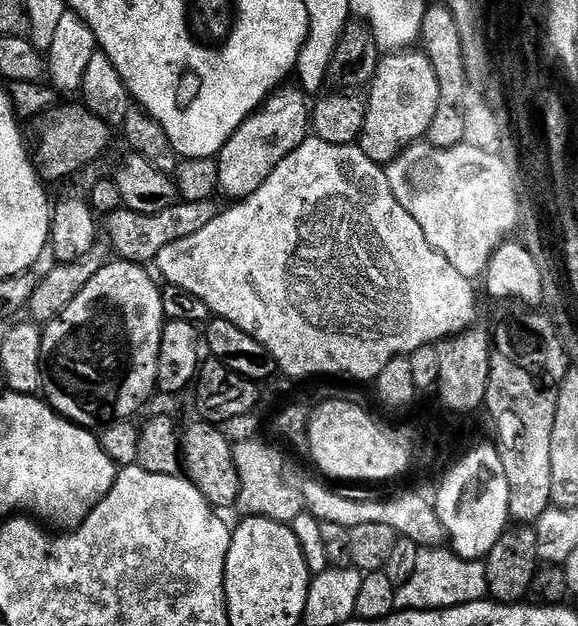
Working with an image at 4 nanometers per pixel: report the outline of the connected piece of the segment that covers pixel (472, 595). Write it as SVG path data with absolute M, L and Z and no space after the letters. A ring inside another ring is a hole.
M422 546L411 580L397 588L397 610L446 610L482 601L488 593L484 561L471 562L441 546Z

